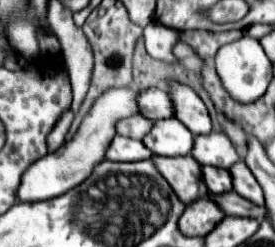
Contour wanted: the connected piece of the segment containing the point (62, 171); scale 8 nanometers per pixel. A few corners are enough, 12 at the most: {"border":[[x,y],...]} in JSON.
{"border":[[137,91],[95,101],[73,141],[31,163],[19,201],[67,193],[105,159],[115,123],[139,113]]}

